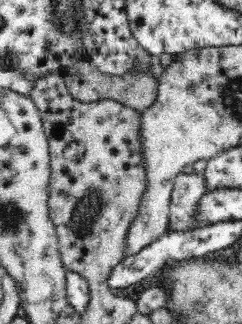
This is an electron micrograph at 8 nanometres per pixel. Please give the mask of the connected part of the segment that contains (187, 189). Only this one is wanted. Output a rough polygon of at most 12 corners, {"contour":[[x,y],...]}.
{"contour":[[179,172],[169,200],[168,230],[213,224],[200,218],[209,190],[204,173]]}

